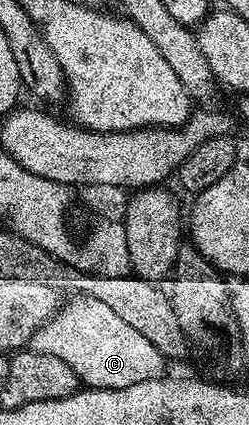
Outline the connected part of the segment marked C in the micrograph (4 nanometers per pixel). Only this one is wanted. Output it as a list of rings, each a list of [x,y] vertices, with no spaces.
[[[74,296],[34,332],[32,349],[47,356],[59,356],[75,372],[78,383],[94,390],[131,388],[143,380],[155,380],[166,373],[167,359],[142,333],[127,324],[103,301]]]

